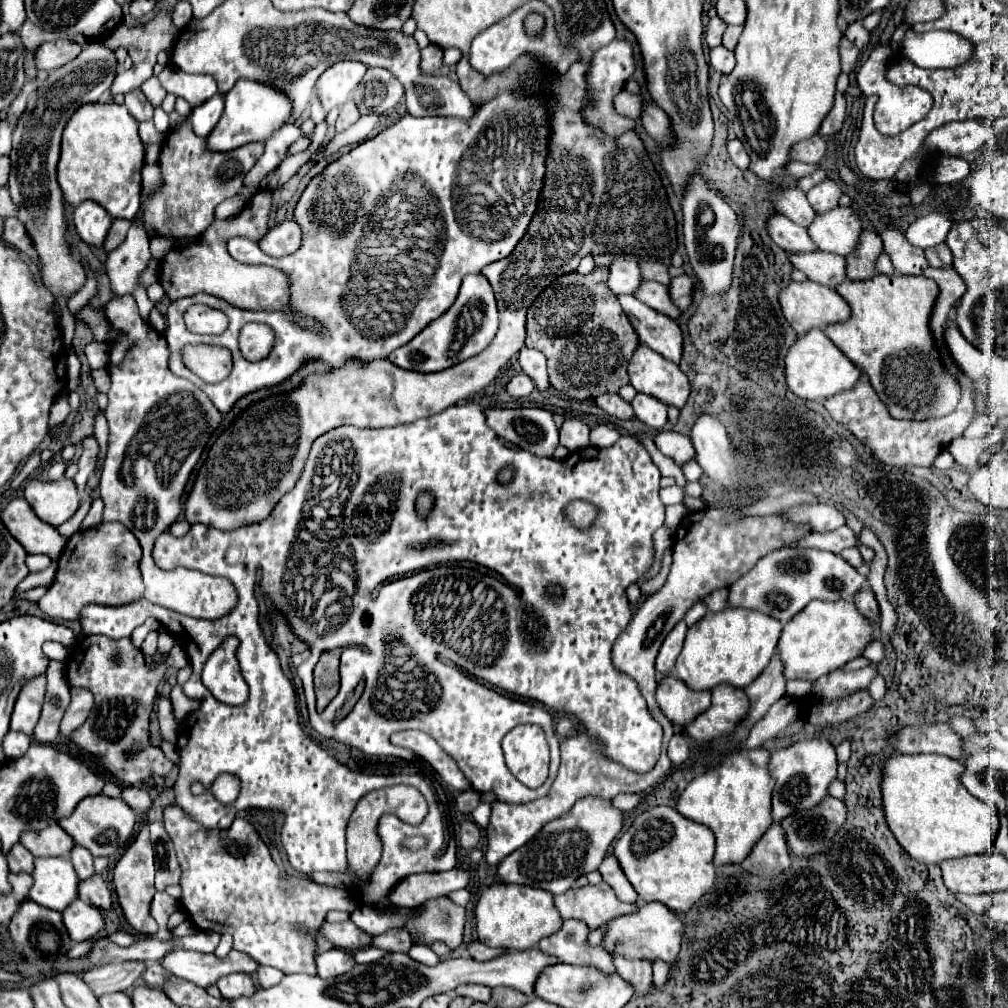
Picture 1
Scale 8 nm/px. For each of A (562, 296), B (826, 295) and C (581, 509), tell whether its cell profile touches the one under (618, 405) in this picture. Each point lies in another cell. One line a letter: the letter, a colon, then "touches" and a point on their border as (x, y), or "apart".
A: touches (604, 393)
B: apart
C: apart

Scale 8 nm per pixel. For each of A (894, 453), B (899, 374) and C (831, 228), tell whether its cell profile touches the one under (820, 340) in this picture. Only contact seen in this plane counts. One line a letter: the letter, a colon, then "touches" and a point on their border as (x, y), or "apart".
A: touches (844, 390)
B: touches (843, 352)
C: apart

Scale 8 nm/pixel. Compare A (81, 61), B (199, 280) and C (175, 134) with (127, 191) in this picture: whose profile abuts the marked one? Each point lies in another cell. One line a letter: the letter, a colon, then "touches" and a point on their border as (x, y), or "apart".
A: touches (60, 144)
B: apart
C: touches (141, 208)

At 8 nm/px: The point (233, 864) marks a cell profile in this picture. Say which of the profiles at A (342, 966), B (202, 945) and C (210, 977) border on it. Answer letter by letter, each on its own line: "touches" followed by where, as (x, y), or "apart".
A: touches (315, 965)
B: touches (207, 930)
C: touches (248, 954)

